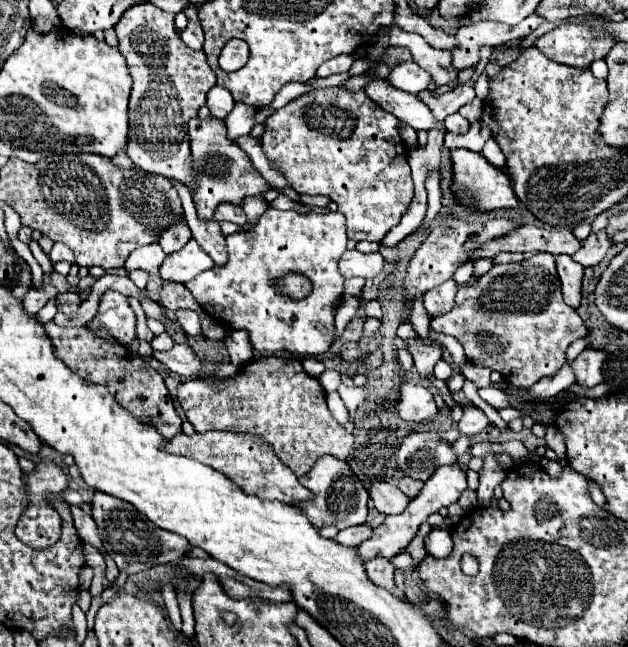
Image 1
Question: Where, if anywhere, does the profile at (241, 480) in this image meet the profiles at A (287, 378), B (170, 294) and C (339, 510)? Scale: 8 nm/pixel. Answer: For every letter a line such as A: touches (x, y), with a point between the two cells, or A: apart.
A: touches (259, 440)
B: apart
C: touches (306, 489)

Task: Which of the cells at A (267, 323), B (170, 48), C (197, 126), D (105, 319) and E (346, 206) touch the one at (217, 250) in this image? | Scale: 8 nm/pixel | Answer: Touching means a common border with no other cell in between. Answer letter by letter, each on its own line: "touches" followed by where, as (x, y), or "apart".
A: touches (227, 254)
B: touches (184, 185)
C: touches (196, 211)
D: apart
E: apart

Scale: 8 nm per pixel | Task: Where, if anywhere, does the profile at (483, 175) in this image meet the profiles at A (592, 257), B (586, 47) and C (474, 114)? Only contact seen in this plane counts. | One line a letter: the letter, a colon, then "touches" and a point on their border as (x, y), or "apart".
A: apart
B: apart
C: apart

